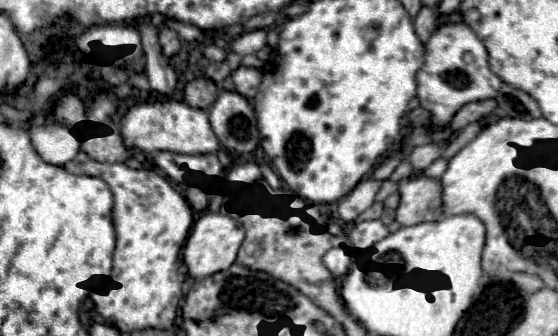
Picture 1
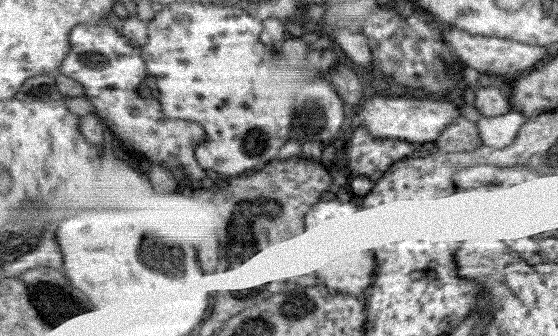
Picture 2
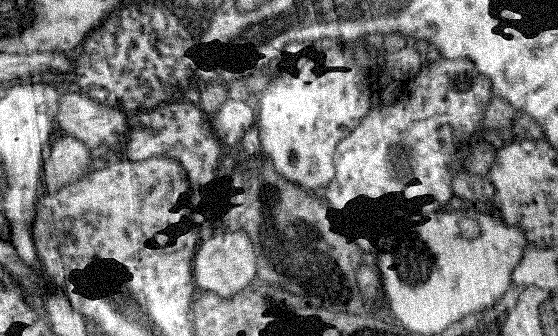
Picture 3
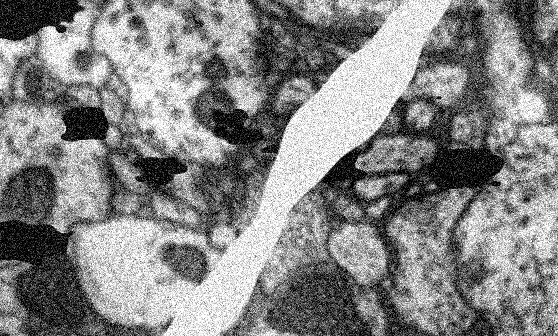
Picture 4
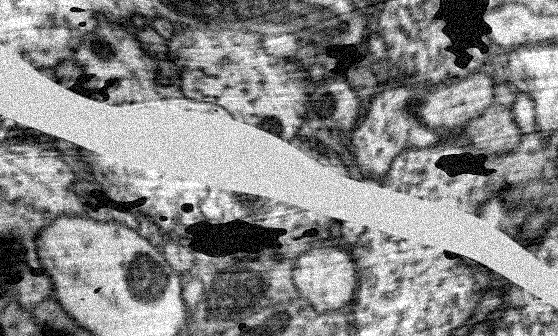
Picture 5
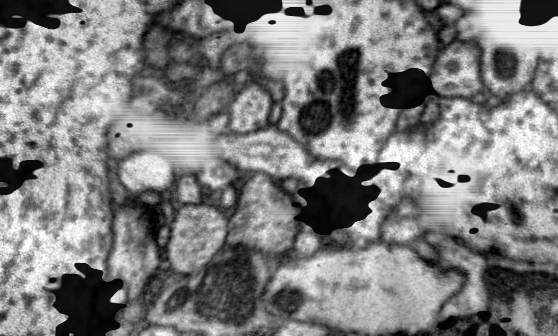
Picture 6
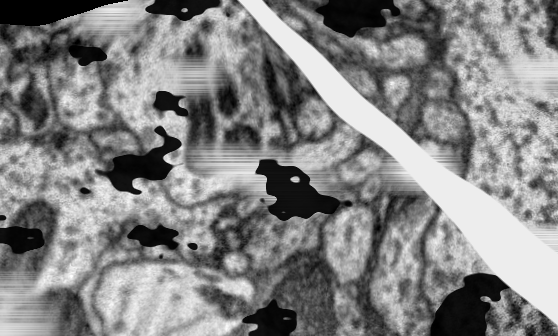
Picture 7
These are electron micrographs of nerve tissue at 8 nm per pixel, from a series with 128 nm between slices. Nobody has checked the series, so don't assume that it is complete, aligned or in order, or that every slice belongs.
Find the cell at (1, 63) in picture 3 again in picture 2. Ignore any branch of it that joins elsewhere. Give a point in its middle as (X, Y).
(501, 57)

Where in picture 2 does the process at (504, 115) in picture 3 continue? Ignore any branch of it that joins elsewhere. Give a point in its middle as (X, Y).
(69, 89)

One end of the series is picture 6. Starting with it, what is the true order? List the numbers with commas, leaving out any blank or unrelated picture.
6, 7, 4, 1, 2, 5, 3

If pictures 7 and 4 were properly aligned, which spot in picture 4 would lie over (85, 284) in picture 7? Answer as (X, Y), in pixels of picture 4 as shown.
(83, 247)

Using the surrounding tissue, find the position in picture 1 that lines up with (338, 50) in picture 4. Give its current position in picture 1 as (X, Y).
(194, 53)

